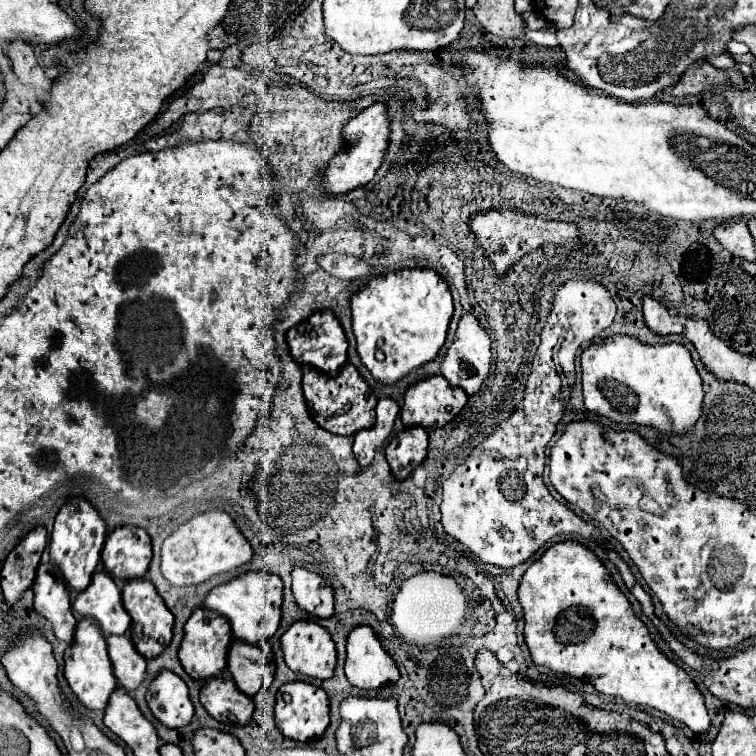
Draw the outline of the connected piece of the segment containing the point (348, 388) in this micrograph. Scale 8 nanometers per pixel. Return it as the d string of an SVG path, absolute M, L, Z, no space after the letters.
M345 363L345 367L341 367L337 377L327 377L327 375L321 375L313 367L303 367L303 393L305 393L311 419L319 427L331 433L351 437L357 431L373 427L375 423L377 397L351 363Z

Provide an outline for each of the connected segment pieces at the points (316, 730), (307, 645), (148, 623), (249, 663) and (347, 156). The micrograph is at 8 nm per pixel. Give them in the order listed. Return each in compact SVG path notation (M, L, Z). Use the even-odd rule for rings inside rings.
M287 683L279 689L277 693L277 705L275 705L275 723L279 727L279 731L299 743L307 743L313 739L323 737L325 729L331 723L331 715L329 715L329 697L321 687L309 685L309 683Z
M313 621L293 623L281 637L285 663L291 671L315 679L331 679L337 663L337 649L331 635Z
M137 579L137 581L129 581L123 589L123 605L127 609L127 613L131 615L133 619L133 627L139 625L143 635L147 637L141 639L141 635L135 633L135 629L131 629L131 637L133 637L133 643L135 643L135 649L145 657L145 659L153 659L157 655L161 655L161 651L165 651L165 647L169 647L171 639L173 639L173 615L171 611L165 607L163 599L159 597L157 589L153 587L151 581L147 579Z
M237 639L229 647L227 669L237 687L249 697L255 697L275 679L275 663L267 661L257 645L247 645Z
M373 103L371 107L361 111L357 117L353 117L343 129L343 137L347 141L345 151L339 153L331 161L329 169L325 171L327 191L331 195L339 195L369 183L375 177L377 169L383 165L383 159L389 147L389 135L391 135L391 117L387 113L387 103Z

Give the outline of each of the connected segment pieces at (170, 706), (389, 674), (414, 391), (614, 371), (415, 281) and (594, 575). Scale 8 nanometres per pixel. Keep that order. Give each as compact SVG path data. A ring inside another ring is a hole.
M163 671L155 677L147 691L147 703L151 713L171 729L187 727L195 715L195 707L189 699L189 689L171 671Z
M367 625L355 627L347 639L345 675L357 689L381 689L399 681L395 661L385 653Z
M437 375L407 389L401 409L403 427L423 427L427 431L445 427L467 403L463 389L451 389L447 379Z
M615 335L581 353L585 409L621 425L647 425L655 431L685 433L701 417L703 387L689 351L679 343L645 345Z
M405 269L373 279L353 295L353 333L363 365L379 383L397 383L411 371L427 365L445 343L453 315L447 283L431 269ZM377 355L383 355L377 359Z
M577 541L555 543L525 571L517 595L525 617L525 643L535 665L543 665L553 673L561 673L559 667L565 667L565 675L577 679L591 679L591 685L603 695L619 697L625 703L649 705L685 723L693 733L709 731L711 719L705 709L701 691L679 665L669 661L657 649L647 627L633 613L627 597L611 581L603 563L595 557L591 549Z

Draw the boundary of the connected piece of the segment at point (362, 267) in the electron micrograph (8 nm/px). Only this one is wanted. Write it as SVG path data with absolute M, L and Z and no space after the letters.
M327 253L319 257L319 265L333 277L343 281L355 281L369 275L371 265L367 265L363 259L351 257L351 255L339 255L339 253Z

